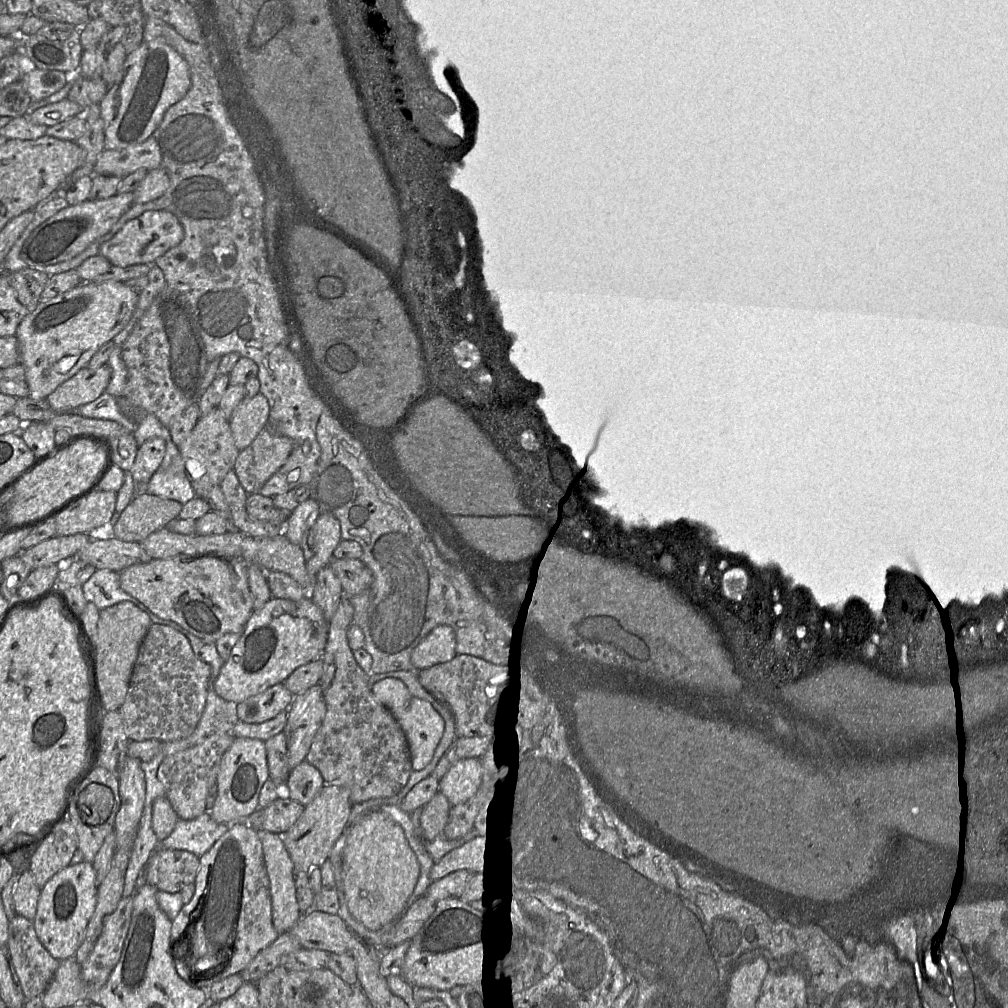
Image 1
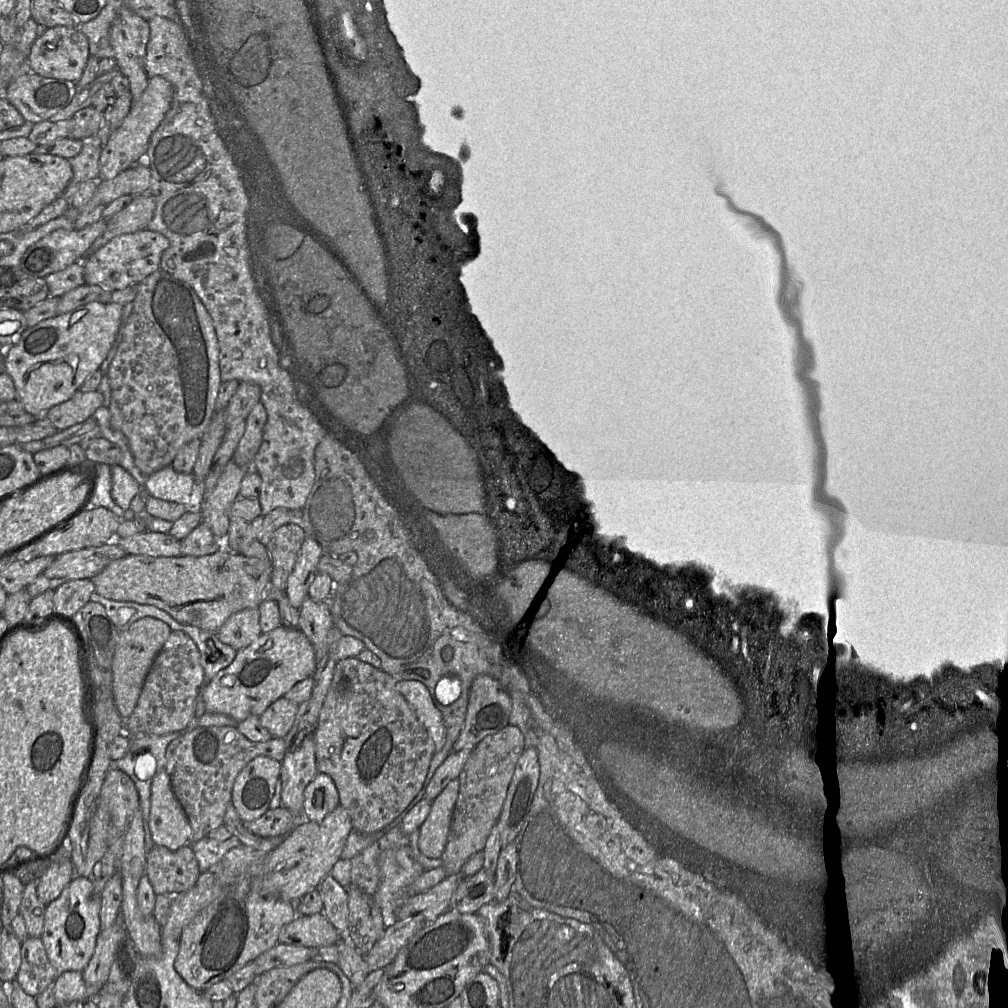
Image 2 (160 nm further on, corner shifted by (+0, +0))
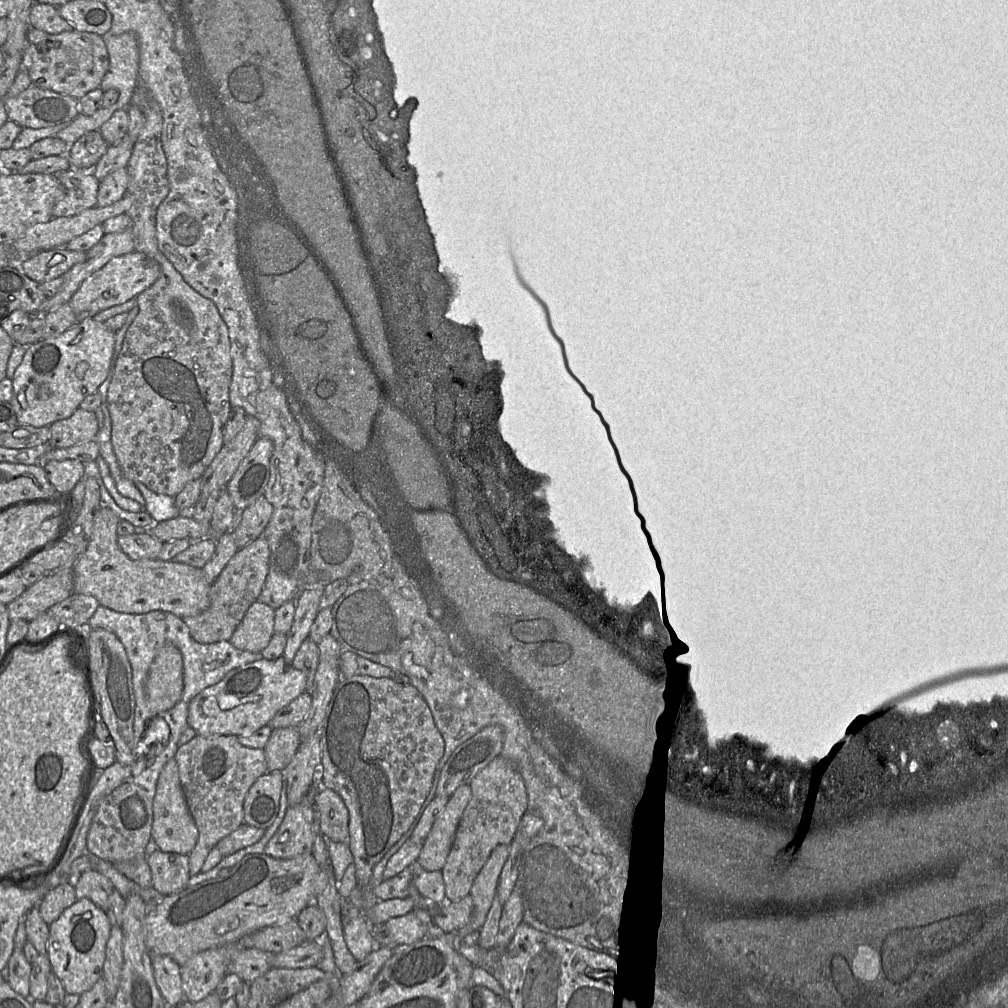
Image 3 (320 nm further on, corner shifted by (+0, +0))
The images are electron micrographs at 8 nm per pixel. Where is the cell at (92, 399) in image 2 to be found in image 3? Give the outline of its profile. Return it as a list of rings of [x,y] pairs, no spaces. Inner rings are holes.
[[[80,407],[66,419],[50,425],[50,442],[52,448],[69,448],[95,441],[99,432],[96,414]]]

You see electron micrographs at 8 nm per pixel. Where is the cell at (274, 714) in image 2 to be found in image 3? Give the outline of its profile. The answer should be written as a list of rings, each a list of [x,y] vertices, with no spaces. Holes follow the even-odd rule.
[[[299,727],[273,729],[264,748],[267,770],[282,771],[295,756],[300,744]]]

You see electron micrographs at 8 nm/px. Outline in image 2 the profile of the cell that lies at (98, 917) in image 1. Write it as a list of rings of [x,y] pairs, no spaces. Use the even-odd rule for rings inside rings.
[[[121,914],[113,927],[101,930],[97,936],[93,956],[82,972],[90,998],[96,998],[108,981],[122,931],[123,915]]]

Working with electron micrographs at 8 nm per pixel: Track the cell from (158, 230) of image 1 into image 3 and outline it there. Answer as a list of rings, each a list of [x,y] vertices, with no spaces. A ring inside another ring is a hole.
[[[138,250],[112,258],[100,270],[89,276],[73,295],[70,305],[77,322],[135,299],[157,281],[159,274],[159,264]]]

